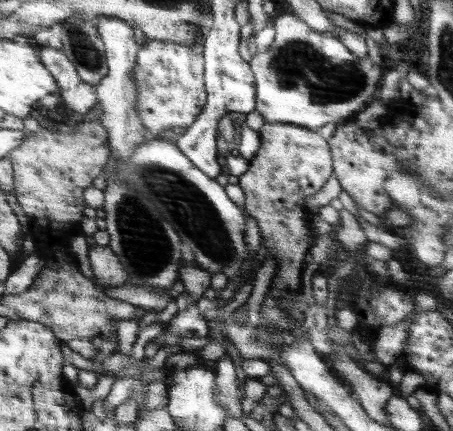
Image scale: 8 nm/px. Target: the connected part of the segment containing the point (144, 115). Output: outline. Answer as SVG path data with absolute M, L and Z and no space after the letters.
M205 36L196 38L196 46L181 46L146 38L139 51L139 63L134 68L134 80L139 90L140 120L152 137L174 126L189 127L206 104L207 93L203 78L203 49Z

